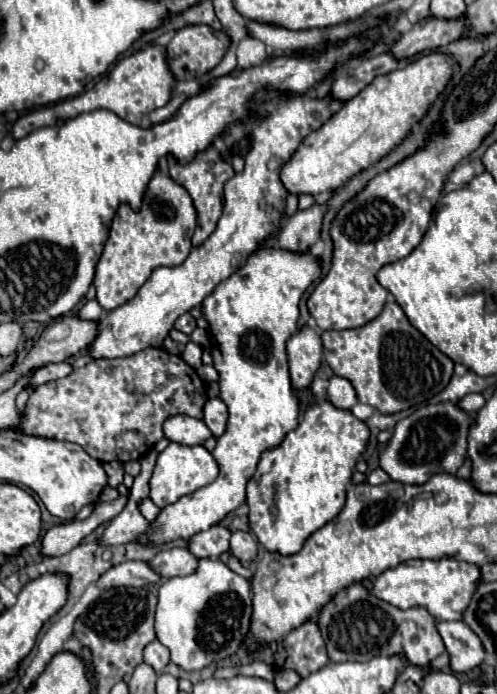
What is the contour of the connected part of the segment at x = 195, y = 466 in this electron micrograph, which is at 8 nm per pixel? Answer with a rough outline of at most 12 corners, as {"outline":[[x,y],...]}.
{"outline":[[170,442],[158,454],[150,498],[156,506],[214,482],[204,446]]}

